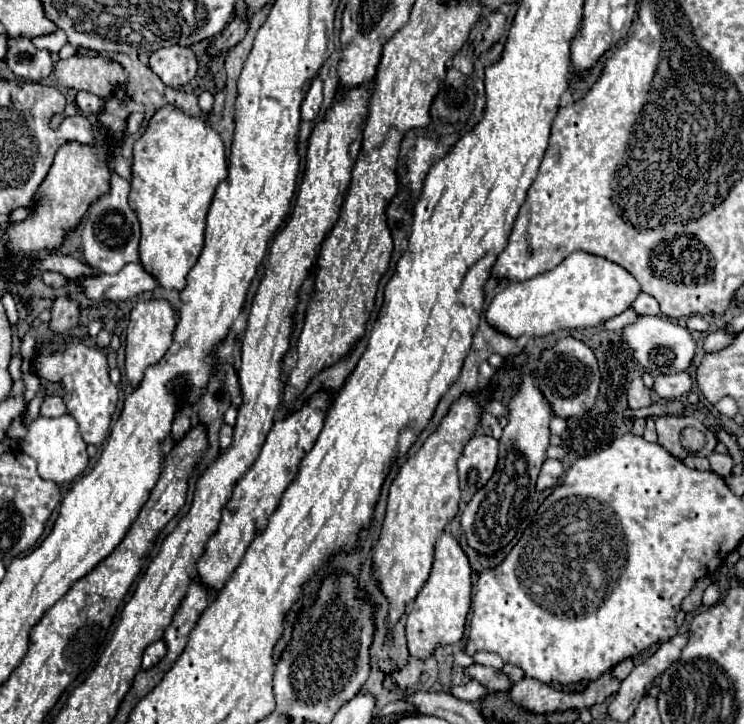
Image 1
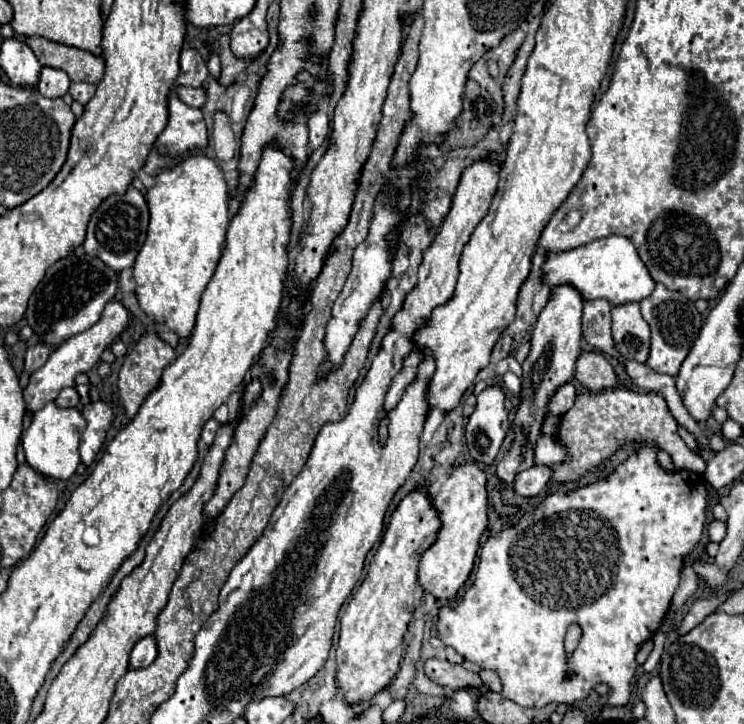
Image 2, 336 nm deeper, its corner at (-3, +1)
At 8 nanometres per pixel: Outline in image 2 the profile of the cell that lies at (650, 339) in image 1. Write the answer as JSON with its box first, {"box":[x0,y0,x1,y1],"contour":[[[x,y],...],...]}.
{"box":[612,302,650,362],"contour":[[[638,302],[612,308],[612,338],[626,360],[646,362],[650,352],[650,326],[640,314]]]}

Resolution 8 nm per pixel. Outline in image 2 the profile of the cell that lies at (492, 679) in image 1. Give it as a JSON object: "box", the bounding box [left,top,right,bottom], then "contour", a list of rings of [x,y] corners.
{"box":[424,658,482,690],"contour":[[[430,658],[424,662],[424,672],[426,676],[440,684],[440,686],[450,686],[452,690],[460,690],[460,688],[478,688],[482,684],[480,676],[474,672],[468,672],[466,668],[462,668],[460,664],[452,664],[448,660],[438,660],[438,658]]]}

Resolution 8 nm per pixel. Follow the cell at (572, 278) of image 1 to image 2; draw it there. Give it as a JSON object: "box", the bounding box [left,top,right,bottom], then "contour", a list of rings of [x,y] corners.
{"box":[542,236,656,306],"contour":[[[626,236],[598,238],[586,246],[552,254],[544,264],[542,278],[546,284],[550,284],[550,288],[558,284],[572,284],[582,292],[584,300],[594,300],[594,296],[602,296],[610,300],[612,306],[640,302],[642,298],[650,296],[656,286],[646,264],[640,260],[634,244]]]}

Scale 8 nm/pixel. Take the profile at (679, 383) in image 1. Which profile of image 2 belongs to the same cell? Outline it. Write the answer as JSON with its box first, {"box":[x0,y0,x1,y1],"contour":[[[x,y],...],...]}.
{"box":[640,284,702,376],"contour":[[[658,284],[656,290],[640,302],[640,312],[652,332],[650,334],[650,354],[648,354],[646,364],[654,372],[676,376],[680,364],[684,362],[684,358],[690,352],[690,346],[694,344],[694,340],[700,334],[700,328],[702,328],[700,312],[696,310],[694,302],[684,298],[680,292],[668,290],[664,284]]]}

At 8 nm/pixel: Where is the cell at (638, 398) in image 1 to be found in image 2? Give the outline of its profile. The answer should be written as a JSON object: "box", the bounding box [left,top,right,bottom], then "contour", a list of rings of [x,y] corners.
{"box":[552,388,706,484],"contour":[[[624,388],[616,390],[602,390],[602,392],[584,392],[576,396],[574,406],[562,414],[558,424],[556,440],[566,448],[568,460],[552,464],[552,482],[566,484],[566,482],[578,482],[584,478],[584,474],[592,472],[594,468],[602,468],[604,460],[608,460],[620,446],[628,442],[648,444],[652,448],[664,450],[670,454],[676,470],[690,470],[696,474],[706,472],[704,460],[688,450],[684,440],[678,434],[676,420],[670,414],[666,400],[656,392],[632,392]]]}

